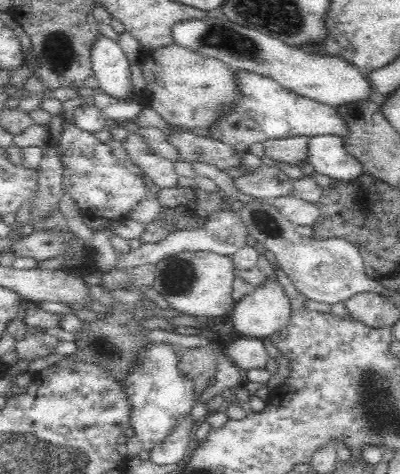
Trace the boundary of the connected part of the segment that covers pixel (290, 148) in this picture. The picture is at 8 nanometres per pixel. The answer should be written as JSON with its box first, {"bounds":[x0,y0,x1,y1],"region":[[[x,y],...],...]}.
{"bounds":[263,136,307,166],"region":[[[305,136],[269,139],[263,142],[264,154],[275,161],[297,166],[307,159],[307,140]]]}

